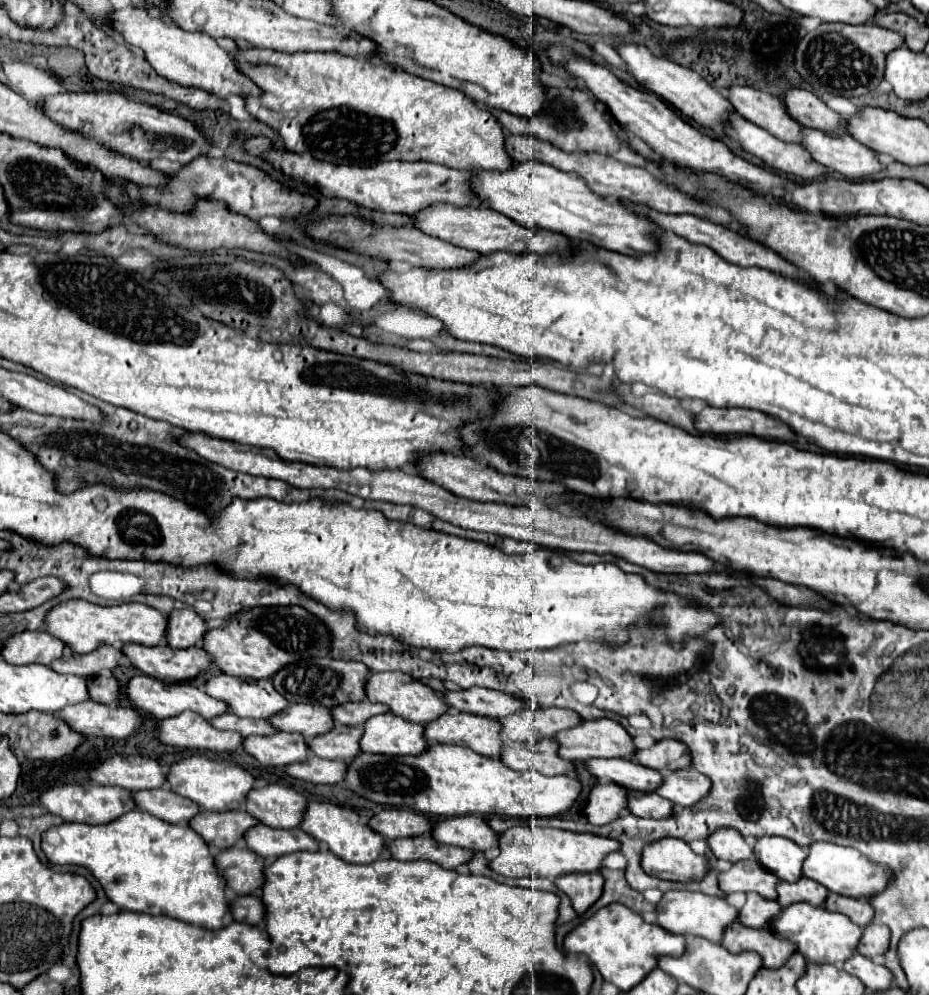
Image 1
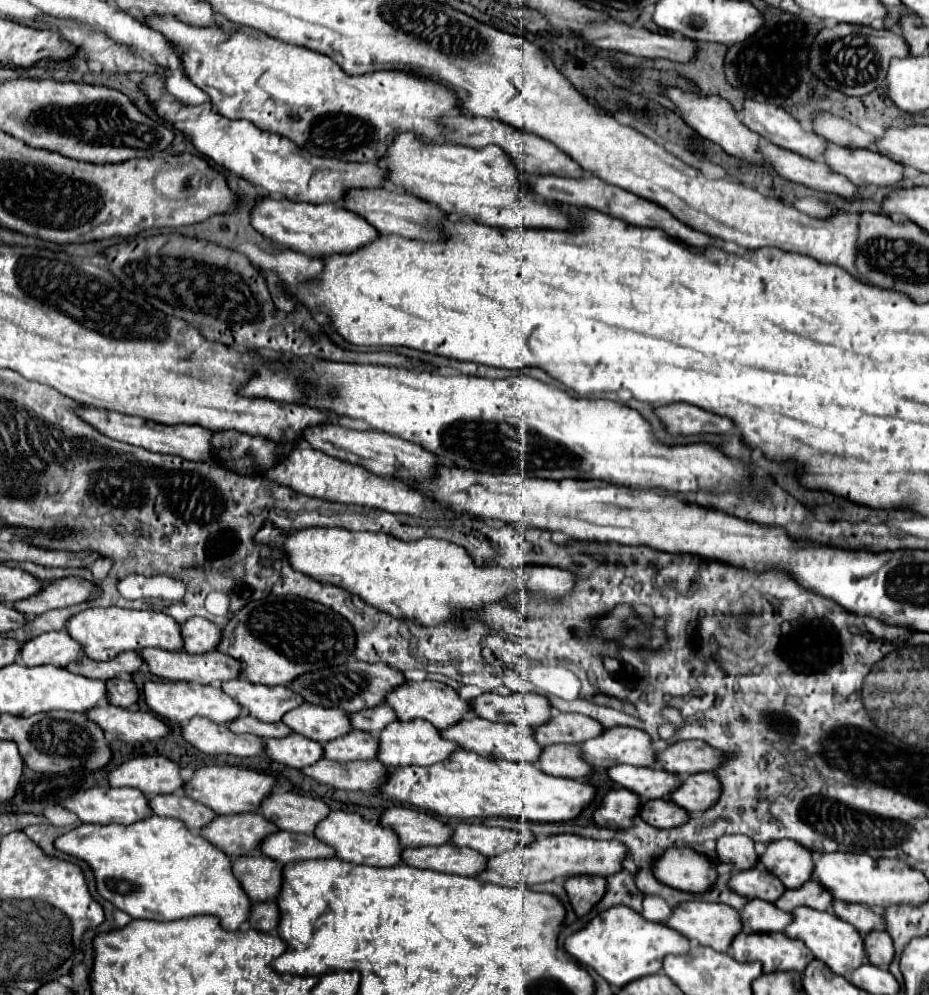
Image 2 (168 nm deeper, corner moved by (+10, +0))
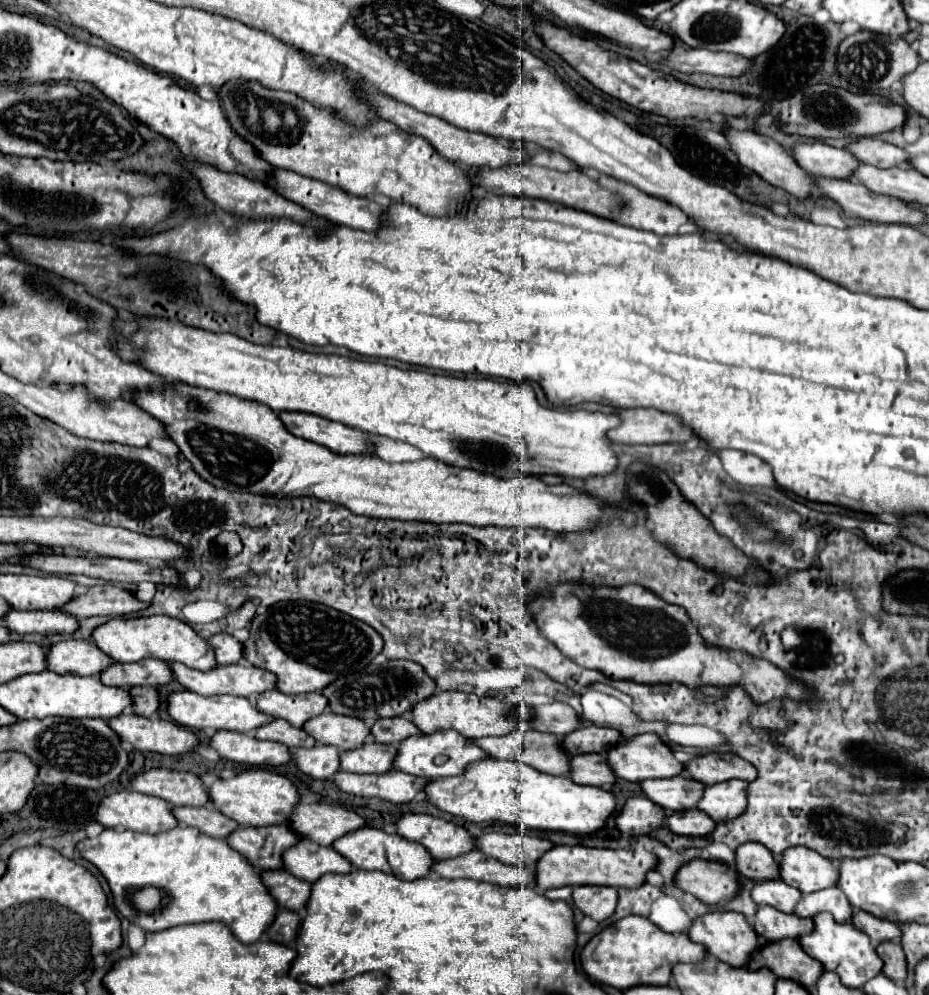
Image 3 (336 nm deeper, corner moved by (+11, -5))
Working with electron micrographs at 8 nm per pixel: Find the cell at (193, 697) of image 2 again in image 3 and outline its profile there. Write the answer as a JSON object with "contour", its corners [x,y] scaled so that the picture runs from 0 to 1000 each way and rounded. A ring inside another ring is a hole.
{"contour":[[[198,693],[198,695],[187,695],[181,704],[181,716],[185,724],[192,728],[207,732],[207,734],[222,734],[222,732],[233,732],[233,734],[252,734],[252,736],[273,736],[276,732],[293,726],[295,722],[280,716],[267,702],[258,699],[215,699],[211,695]]]}

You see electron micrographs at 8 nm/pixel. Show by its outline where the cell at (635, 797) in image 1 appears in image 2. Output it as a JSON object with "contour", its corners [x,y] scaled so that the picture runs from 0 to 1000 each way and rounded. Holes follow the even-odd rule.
{"contour":[[[701,803],[690,809],[688,821],[703,831],[729,831],[742,823],[742,817],[733,815],[727,807],[720,807],[720,803]]]}

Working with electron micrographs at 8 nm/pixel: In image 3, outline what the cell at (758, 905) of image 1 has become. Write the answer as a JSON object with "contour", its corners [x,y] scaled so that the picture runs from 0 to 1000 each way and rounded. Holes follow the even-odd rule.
{"contour":[[[818,911],[812,925],[812,935],[825,947],[835,947],[844,943],[861,943],[865,939],[872,939],[876,935],[876,925],[861,923],[857,919],[844,919],[831,911]]]}

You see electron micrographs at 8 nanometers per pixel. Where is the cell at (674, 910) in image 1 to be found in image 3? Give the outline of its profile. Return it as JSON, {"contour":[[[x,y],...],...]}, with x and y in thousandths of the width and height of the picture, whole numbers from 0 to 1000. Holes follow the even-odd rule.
{"contour":[[[764,917],[760,921],[753,921],[751,925],[747,925],[747,931],[743,933],[741,941],[743,945],[760,951],[766,961],[781,969],[788,969],[790,973],[801,973],[805,969],[807,959],[816,953],[816,939],[812,937],[812,933],[807,937],[805,925],[794,917]]]}

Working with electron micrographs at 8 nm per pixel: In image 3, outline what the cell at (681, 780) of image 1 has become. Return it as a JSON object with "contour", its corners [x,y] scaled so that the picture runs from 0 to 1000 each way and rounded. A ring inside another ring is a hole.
{"contour":[[[784,784],[769,790],[760,790],[758,802],[751,806],[751,812],[758,814],[766,824],[781,826],[797,820],[805,808],[805,786],[803,784]]]}

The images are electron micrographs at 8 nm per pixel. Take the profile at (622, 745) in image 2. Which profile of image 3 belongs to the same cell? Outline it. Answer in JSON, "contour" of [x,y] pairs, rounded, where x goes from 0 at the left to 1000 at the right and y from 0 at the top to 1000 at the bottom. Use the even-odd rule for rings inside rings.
{"contour":[[[689,738],[682,742],[670,744],[659,754],[652,756],[652,762],[661,772],[661,778],[676,786],[691,786],[698,782],[726,782],[736,776],[736,766],[730,766],[721,750],[717,750],[706,738]]]}

